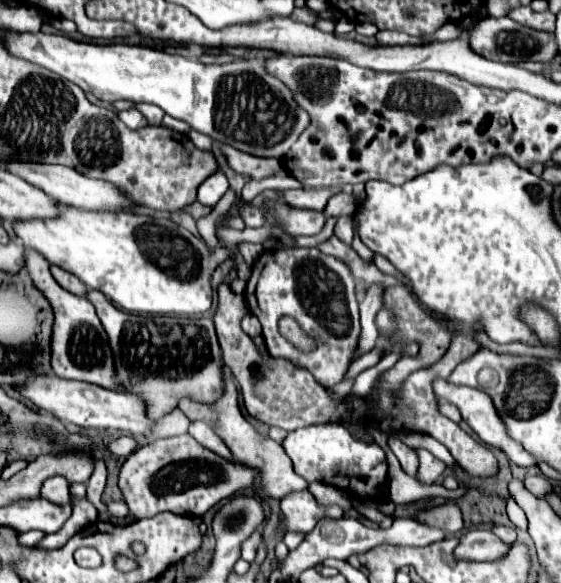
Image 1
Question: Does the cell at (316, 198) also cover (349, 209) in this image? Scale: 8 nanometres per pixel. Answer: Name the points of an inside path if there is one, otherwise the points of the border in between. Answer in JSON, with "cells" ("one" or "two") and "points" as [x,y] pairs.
{"cells":"two","points":[[324,214],[329,199],[333,195],[340,193],[344,188]]}

